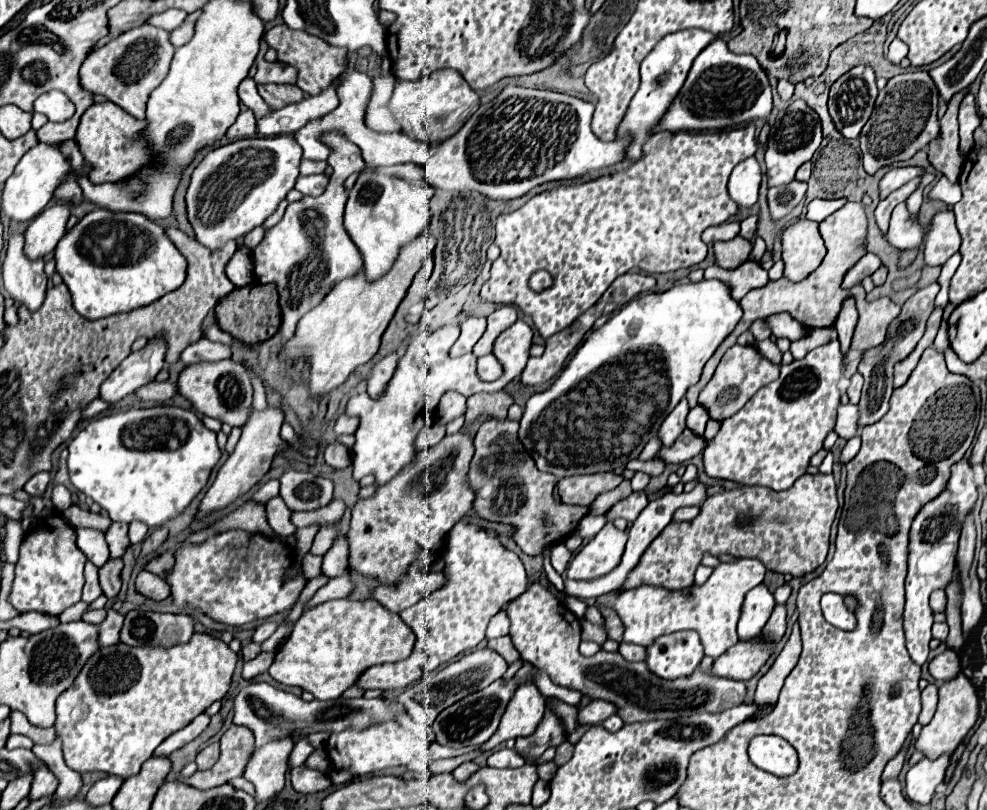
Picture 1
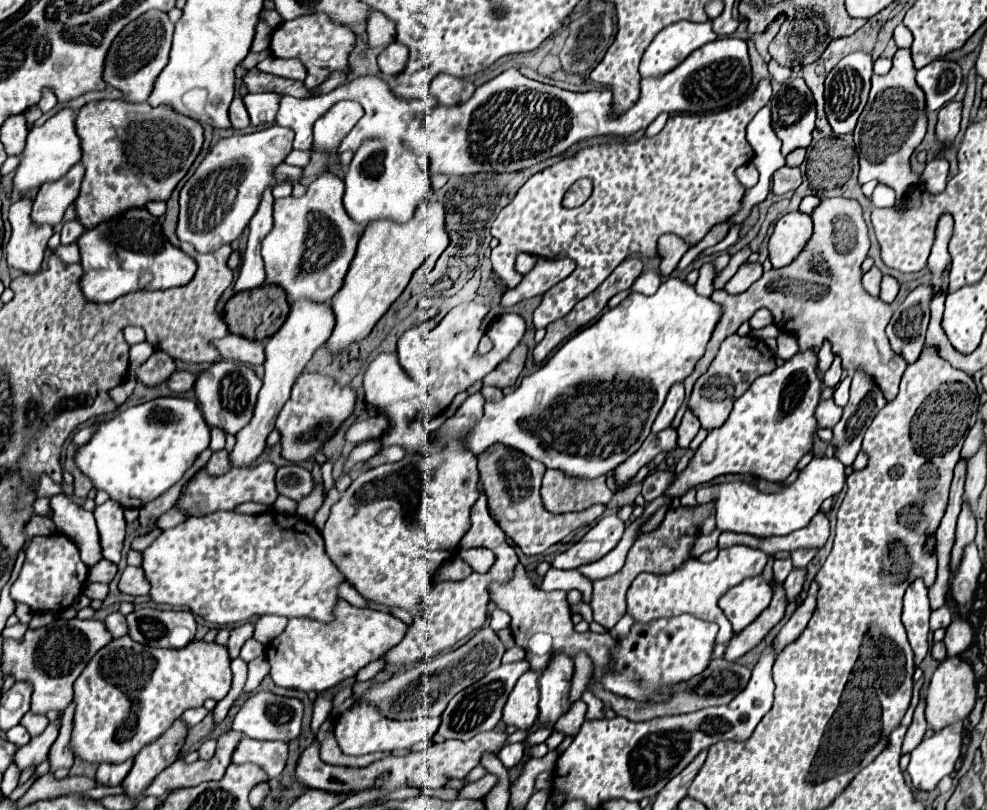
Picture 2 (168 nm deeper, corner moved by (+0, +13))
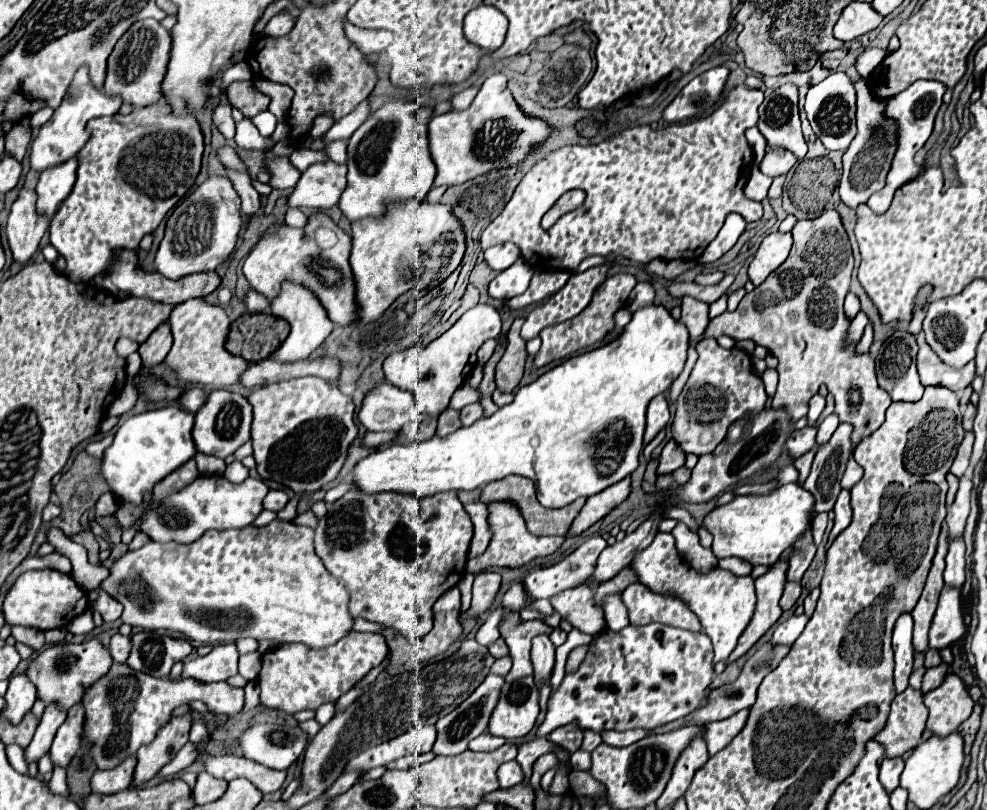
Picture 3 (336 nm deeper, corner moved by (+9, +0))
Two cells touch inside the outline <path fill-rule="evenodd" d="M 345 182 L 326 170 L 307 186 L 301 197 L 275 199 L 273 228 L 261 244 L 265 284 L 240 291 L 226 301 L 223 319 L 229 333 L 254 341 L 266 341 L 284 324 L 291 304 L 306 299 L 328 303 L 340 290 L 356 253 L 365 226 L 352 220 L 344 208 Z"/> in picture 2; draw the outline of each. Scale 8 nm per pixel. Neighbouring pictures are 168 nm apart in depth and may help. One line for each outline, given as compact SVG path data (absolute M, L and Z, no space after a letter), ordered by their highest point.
M326 170L307 186L301 197L275 199L273 206L273 228L261 244L261 258L265 263L265 284L276 284L284 290L289 304L306 299L318 303L328 303L340 290L344 276L356 253L365 226L352 220L344 208L345 182L335 172Z
M262 284L255 289L240 291L225 304L222 316L229 333L260 342L266 341L282 327L291 308L286 293L276 284Z

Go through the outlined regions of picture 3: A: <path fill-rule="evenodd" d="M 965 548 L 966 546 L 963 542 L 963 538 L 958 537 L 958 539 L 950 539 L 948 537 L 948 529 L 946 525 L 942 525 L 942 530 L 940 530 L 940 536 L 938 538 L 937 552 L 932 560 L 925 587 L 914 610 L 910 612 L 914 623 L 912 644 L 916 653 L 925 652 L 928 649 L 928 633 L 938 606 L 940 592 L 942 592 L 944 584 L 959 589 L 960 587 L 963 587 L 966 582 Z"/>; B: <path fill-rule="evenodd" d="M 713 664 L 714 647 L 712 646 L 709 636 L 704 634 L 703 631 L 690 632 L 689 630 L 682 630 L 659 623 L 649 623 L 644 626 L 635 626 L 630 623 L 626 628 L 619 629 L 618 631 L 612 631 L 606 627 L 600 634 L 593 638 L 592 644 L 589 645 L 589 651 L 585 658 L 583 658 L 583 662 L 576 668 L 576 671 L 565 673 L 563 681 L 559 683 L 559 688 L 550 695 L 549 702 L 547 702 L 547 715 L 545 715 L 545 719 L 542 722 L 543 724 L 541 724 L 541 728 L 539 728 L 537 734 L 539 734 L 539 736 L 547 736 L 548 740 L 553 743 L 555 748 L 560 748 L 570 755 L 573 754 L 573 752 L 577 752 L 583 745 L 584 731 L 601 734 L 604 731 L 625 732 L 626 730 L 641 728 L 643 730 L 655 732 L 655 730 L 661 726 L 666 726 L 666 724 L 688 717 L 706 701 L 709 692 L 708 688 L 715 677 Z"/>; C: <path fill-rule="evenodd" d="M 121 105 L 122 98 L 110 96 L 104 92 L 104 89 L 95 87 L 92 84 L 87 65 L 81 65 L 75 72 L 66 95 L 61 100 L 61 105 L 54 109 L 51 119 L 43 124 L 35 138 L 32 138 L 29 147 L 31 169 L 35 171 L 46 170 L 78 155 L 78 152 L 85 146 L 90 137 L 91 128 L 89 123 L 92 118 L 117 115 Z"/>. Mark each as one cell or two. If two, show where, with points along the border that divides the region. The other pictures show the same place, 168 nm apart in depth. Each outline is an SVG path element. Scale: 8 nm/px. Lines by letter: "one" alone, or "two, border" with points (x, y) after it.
A: two, border (949, 538), (947, 540), (942, 571), (944, 583)
B: two, border (583, 731), (576, 724), (567, 724), (555, 729), (548, 737)
C: one

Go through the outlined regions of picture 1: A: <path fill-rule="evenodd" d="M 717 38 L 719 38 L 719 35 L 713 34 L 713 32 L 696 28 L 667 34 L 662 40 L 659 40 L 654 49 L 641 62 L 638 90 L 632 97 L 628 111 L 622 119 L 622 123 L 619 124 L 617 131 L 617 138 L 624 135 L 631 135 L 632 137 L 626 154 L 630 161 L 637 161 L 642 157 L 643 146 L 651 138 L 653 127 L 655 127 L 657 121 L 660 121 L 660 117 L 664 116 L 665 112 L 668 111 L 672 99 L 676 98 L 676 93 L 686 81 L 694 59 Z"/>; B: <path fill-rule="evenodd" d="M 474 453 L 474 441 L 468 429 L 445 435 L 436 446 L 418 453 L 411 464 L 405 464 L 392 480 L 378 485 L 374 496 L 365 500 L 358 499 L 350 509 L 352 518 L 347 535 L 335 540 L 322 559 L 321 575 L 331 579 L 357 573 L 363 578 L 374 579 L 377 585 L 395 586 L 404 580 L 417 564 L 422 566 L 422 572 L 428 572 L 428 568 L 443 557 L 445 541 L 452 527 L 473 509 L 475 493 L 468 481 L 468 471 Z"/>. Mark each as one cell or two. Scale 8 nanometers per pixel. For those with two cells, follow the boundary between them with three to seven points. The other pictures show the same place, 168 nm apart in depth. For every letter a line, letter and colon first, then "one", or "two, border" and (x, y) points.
A: one
B: two, border (345, 536), (346, 559), (350, 572)

